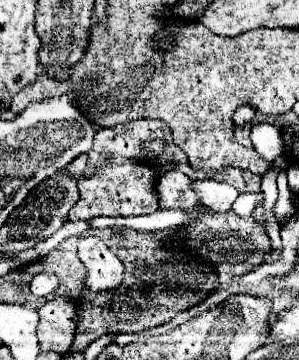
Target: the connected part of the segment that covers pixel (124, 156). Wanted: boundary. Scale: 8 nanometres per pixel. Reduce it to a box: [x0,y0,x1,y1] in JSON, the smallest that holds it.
[69,119,191,221]

